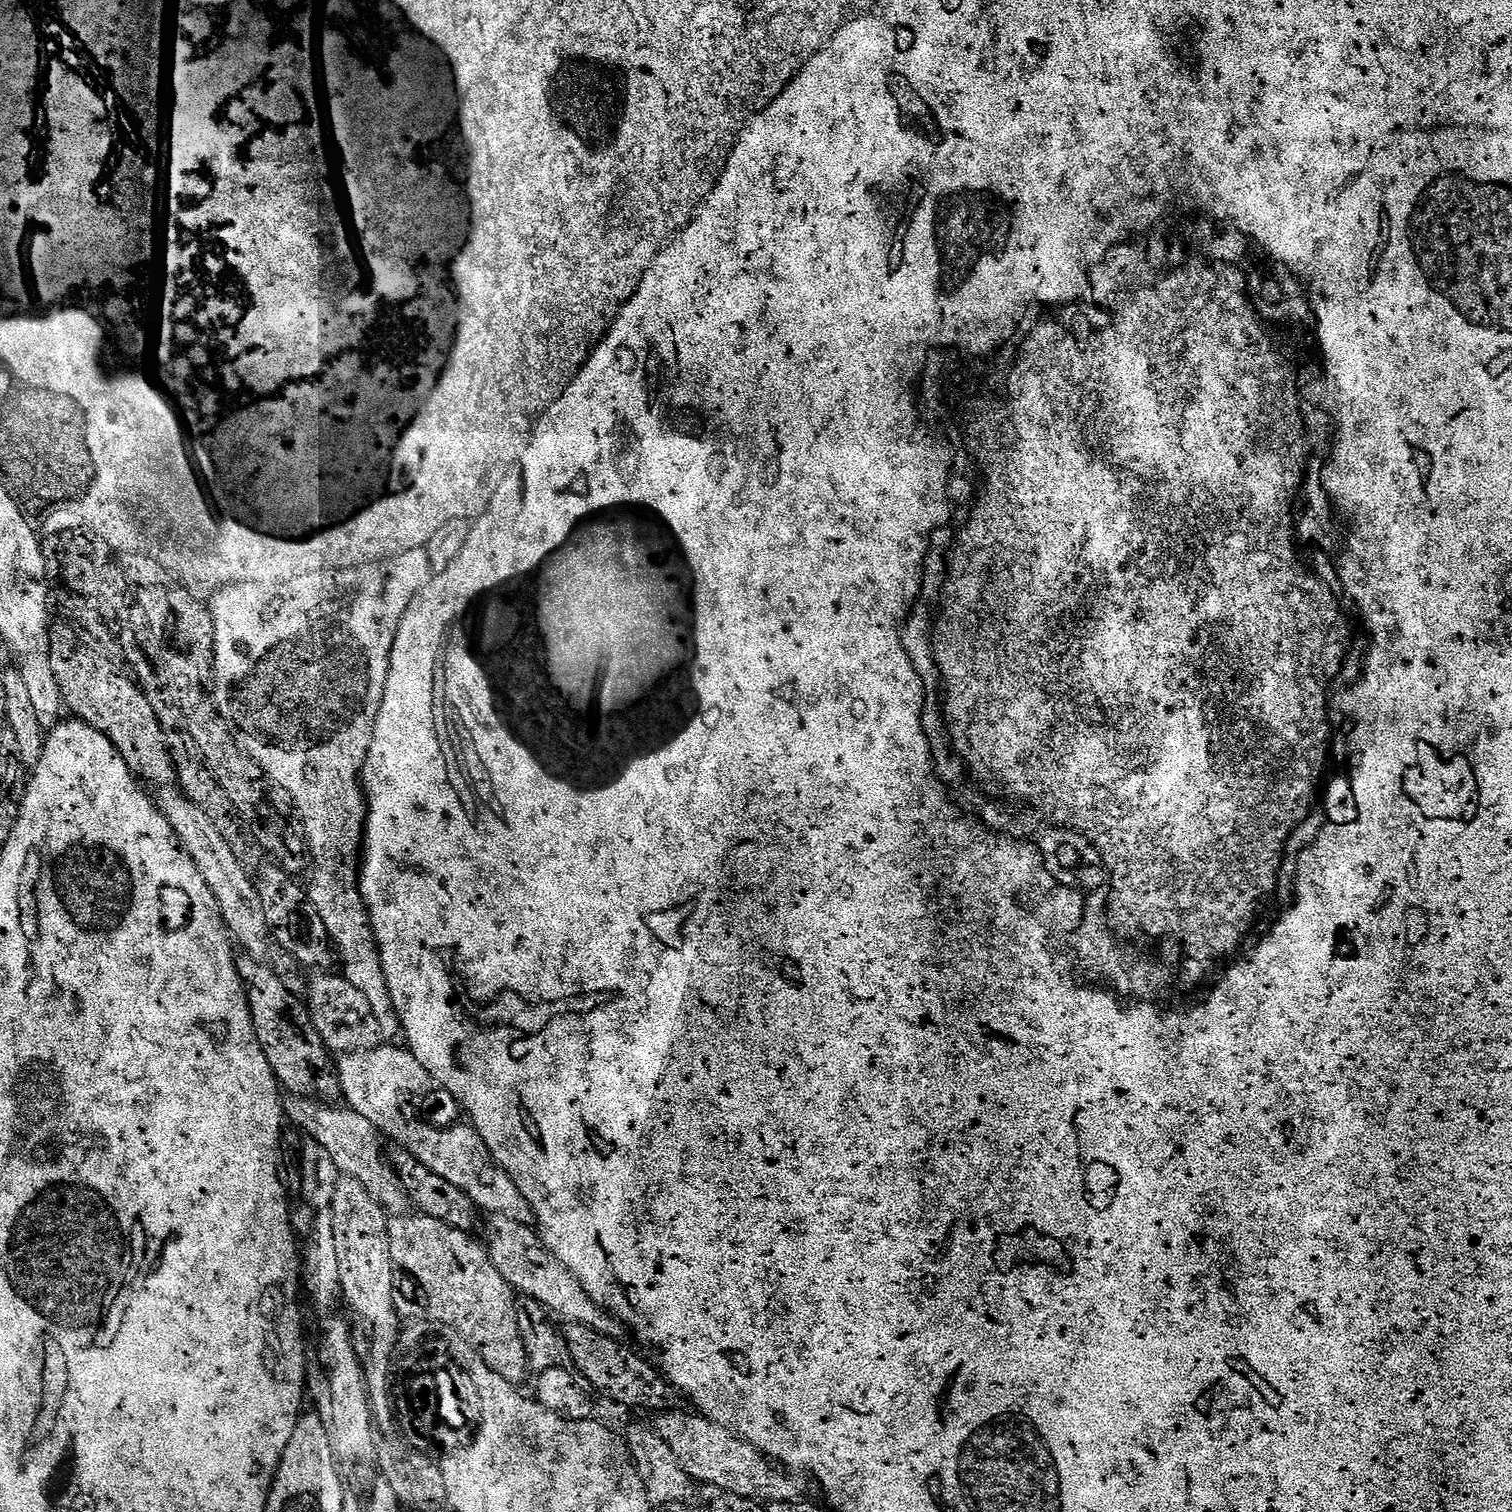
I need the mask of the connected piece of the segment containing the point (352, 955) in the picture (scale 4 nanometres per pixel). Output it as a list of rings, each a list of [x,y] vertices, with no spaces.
[[[320,888],[307,889],[309,900],[318,910],[318,918],[322,918],[322,926],[326,926],[328,939],[334,945],[338,956],[344,959],[342,974],[370,1001],[372,1016],[378,1018],[376,1028],[384,1038],[396,1038],[401,1035],[400,1016],[394,1011],[390,990],[386,986],[386,974],[382,970],[382,958],[376,945],[376,933],[368,921],[368,907],[364,904],[364,896],[358,890],[339,892],[336,888],[328,888],[323,892]]]

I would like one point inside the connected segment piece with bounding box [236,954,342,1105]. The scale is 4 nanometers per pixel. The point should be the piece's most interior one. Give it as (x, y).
(302, 1064)

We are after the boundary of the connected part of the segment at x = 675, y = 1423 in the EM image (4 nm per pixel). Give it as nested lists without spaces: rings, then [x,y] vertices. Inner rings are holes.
[[[665,1410],[655,1417],[656,1433],[674,1450],[674,1458],[690,1479],[703,1484],[713,1484],[722,1490],[733,1492],[757,1502],[786,1504],[797,1499],[800,1484],[787,1476],[783,1467],[777,1466],[768,1456],[749,1440],[708,1420],[695,1411],[672,1412]]]

